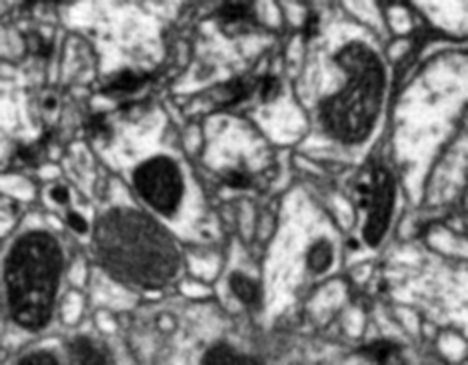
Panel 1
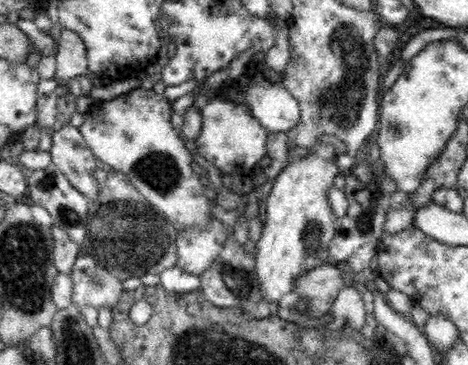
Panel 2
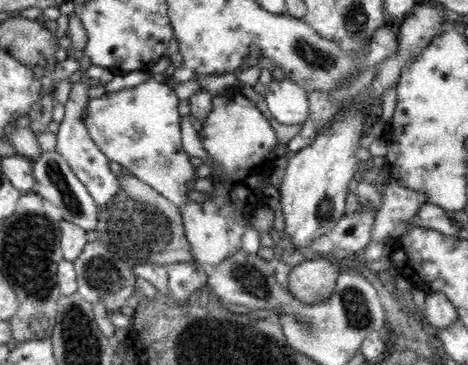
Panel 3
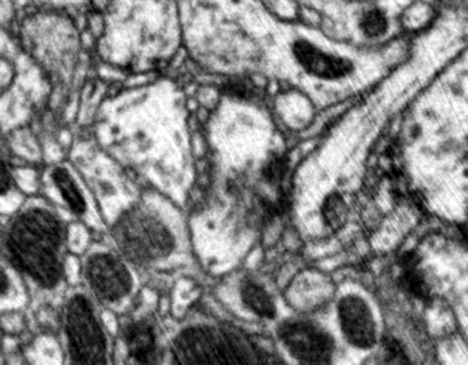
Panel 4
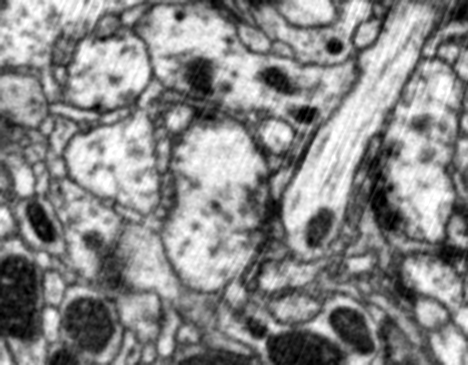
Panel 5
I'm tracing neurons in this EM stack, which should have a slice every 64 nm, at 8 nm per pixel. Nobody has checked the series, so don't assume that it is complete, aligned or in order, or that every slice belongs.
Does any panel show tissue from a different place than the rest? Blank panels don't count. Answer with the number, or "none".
none

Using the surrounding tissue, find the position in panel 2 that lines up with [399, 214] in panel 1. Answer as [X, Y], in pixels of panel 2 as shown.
[395, 199]

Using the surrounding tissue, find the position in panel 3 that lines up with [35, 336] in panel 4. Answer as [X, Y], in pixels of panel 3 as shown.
[25, 347]

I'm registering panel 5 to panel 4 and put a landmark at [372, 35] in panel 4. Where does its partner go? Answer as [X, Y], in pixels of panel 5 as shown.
[334, 57]

